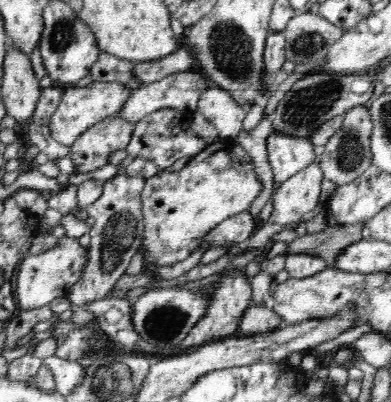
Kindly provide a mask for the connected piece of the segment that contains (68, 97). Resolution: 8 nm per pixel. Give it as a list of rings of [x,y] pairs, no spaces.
[[[92,81],[86,87],[72,86],[65,89],[64,94],[62,94],[62,100],[60,100],[58,108],[50,119],[51,137],[63,146],[72,147],[76,138],[86,132],[90,126],[94,126],[96,122],[100,122],[110,114],[119,112],[129,96],[130,89],[114,81]]]

